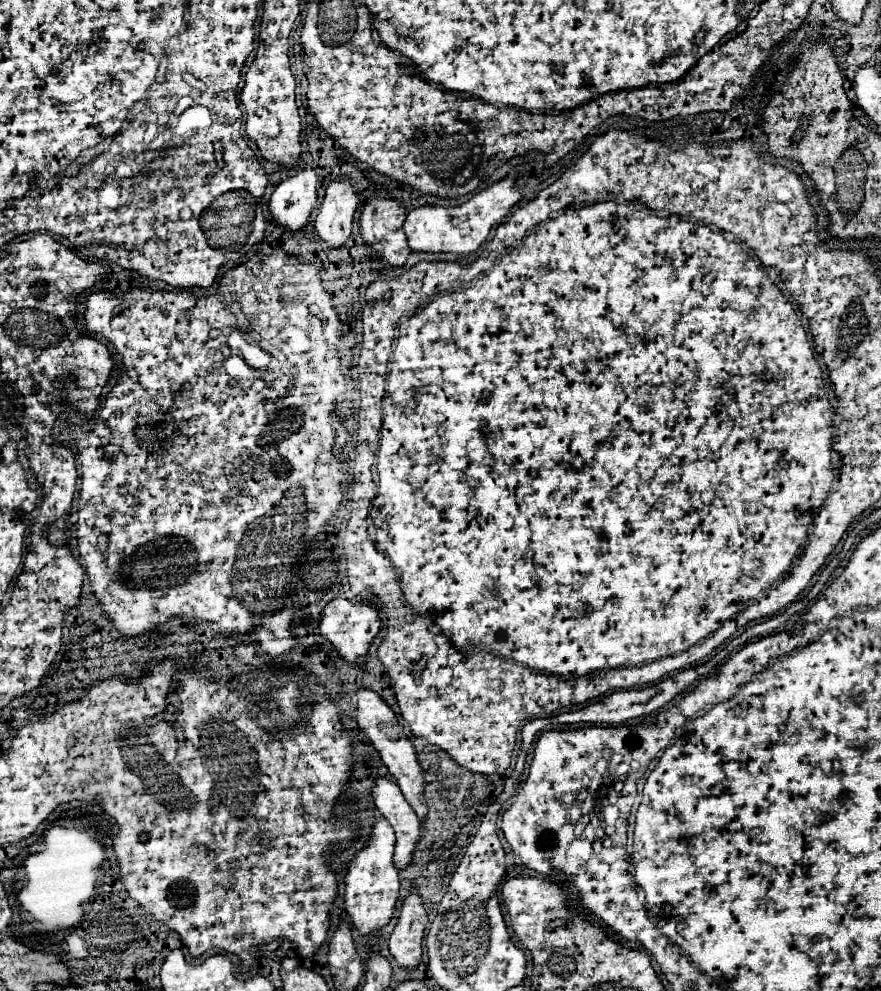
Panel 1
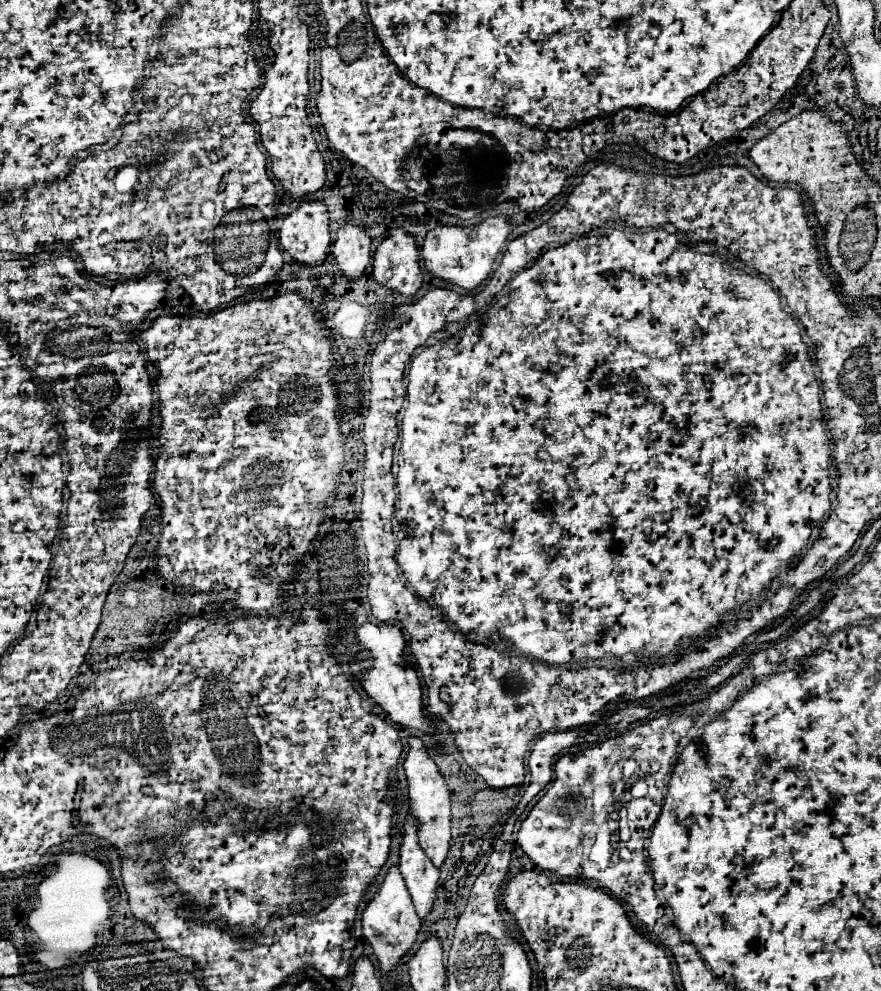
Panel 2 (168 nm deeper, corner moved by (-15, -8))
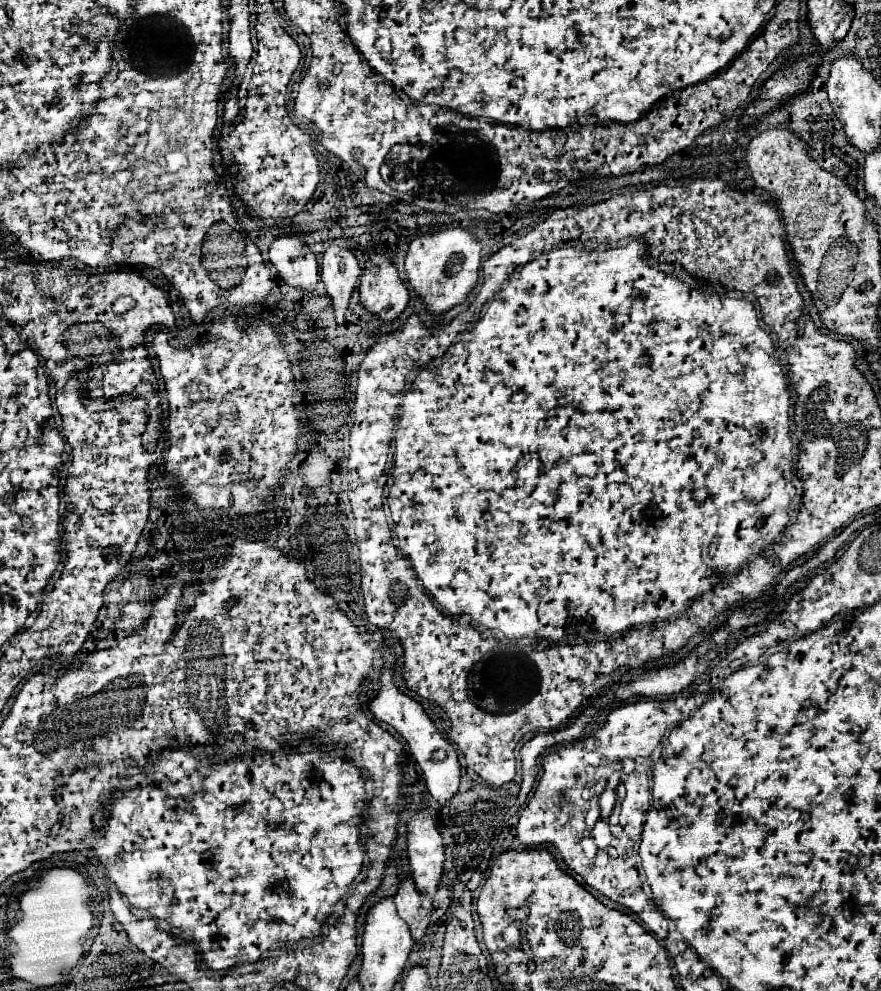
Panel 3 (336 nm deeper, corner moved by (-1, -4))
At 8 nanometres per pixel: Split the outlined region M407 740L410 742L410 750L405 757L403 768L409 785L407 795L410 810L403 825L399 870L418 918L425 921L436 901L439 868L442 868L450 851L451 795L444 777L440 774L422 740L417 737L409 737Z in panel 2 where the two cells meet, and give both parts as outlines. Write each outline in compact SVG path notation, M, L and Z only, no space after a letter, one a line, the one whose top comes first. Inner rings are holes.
M409 737L409 749L404 762L408 780L409 815L414 817L418 828L418 844L436 868L442 868L450 851L451 842L451 795L449 787L438 767L429 755L422 740Z
M412 815L405 817L399 850L399 870L408 888L414 909L420 920L431 913L439 886L439 868L431 863L418 844L418 828Z

